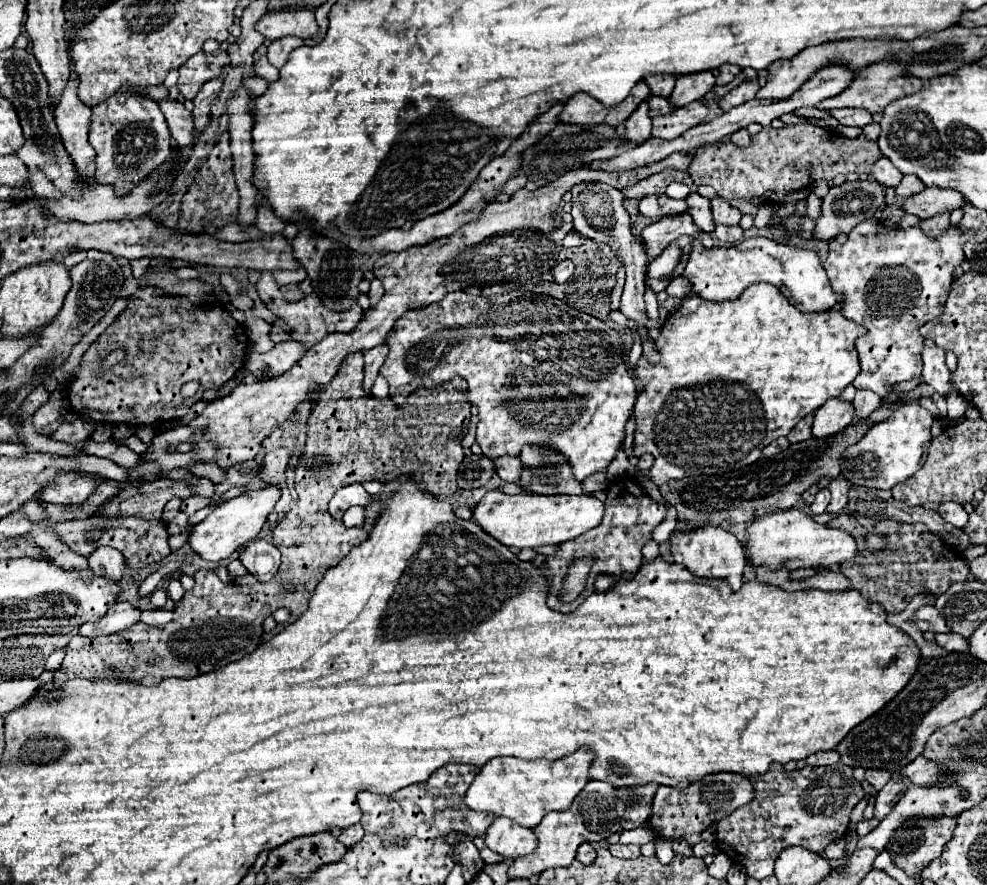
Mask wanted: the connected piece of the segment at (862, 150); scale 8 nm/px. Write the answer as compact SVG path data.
M804 123L782 129L764 127L752 137L748 147L738 147L730 141L698 147L694 149L688 173L696 185L710 185L728 201L750 201L752 197L758 197L766 203L776 203L782 201L788 191L808 187L818 179L832 181L838 173L870 173L870 163L878 157L882 157L878 145L864 135L848 139L818 125Z

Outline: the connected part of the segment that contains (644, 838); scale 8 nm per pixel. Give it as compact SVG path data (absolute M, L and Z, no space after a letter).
M644 825L644 827L636 827L634 831L624 831L620 835L620 843L636 843L636 845L644 845L648 841L652 841L656 835L652 831L652 827Z

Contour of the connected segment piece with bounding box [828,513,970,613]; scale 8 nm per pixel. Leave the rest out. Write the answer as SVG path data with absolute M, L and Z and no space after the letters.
M838 515L836 519L832 519L828 525L844 529L848 533L854 535L854 539L858 539L858 549L862 551L862 555L854 561L854 563L844 563L842 565L842 573L852 581L852 589L858 589L862 593L864 599L868 599L870 603L878 603L886 613L900 613L906 609L906 605L910 603L910 599L918 593L932 593L932 595L942 595L952 583L956 581L964 581L966 575L970 573L968 563L962 557L944 557L942 555L942 547L932 547L932 551L926 555L922 555L920 559L920 545L944 545L934 533L930 531L920 531L926 529L924 523L914 523L914 525L906 525L906 523L898 523L898 521L880 521L876 525L876 531L882 533L886 537L886 541L890 543L890 549L886 551L868 551L866 549L866 529L856 521L854 515Z

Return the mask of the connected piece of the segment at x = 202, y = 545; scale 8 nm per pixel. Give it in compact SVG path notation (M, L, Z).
M266 485L262 489L256 491L244 491L238 497L226 501L224 505L220 505L218 509L214 509L202 523L194 525L190 531L190 547L202 555L206 561L222 561L226 557L230 557L230 553L234 553L238 547L242 547L244 543L250 543L258 537L258 533L262 531L268 513L274 509L278 497L282 495L282 489L278 485Z

